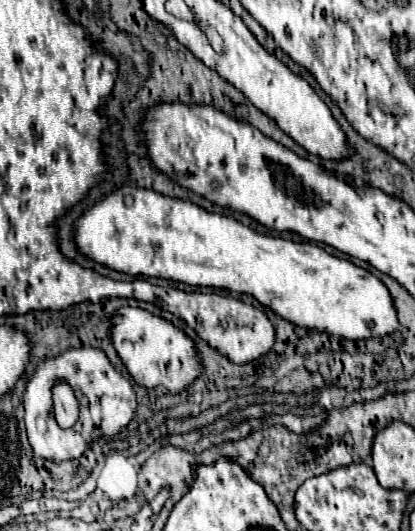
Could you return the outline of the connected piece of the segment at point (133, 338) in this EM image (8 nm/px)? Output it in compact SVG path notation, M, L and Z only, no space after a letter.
M126 307L112 317L112 343L126 363L126 369L136 379L138 385L144 385L148 389L162 387L170 393L182 391L186 385L190 385L198 373L200 363L194 353L192 341L176 329L172 323L140 309L140 307Z

